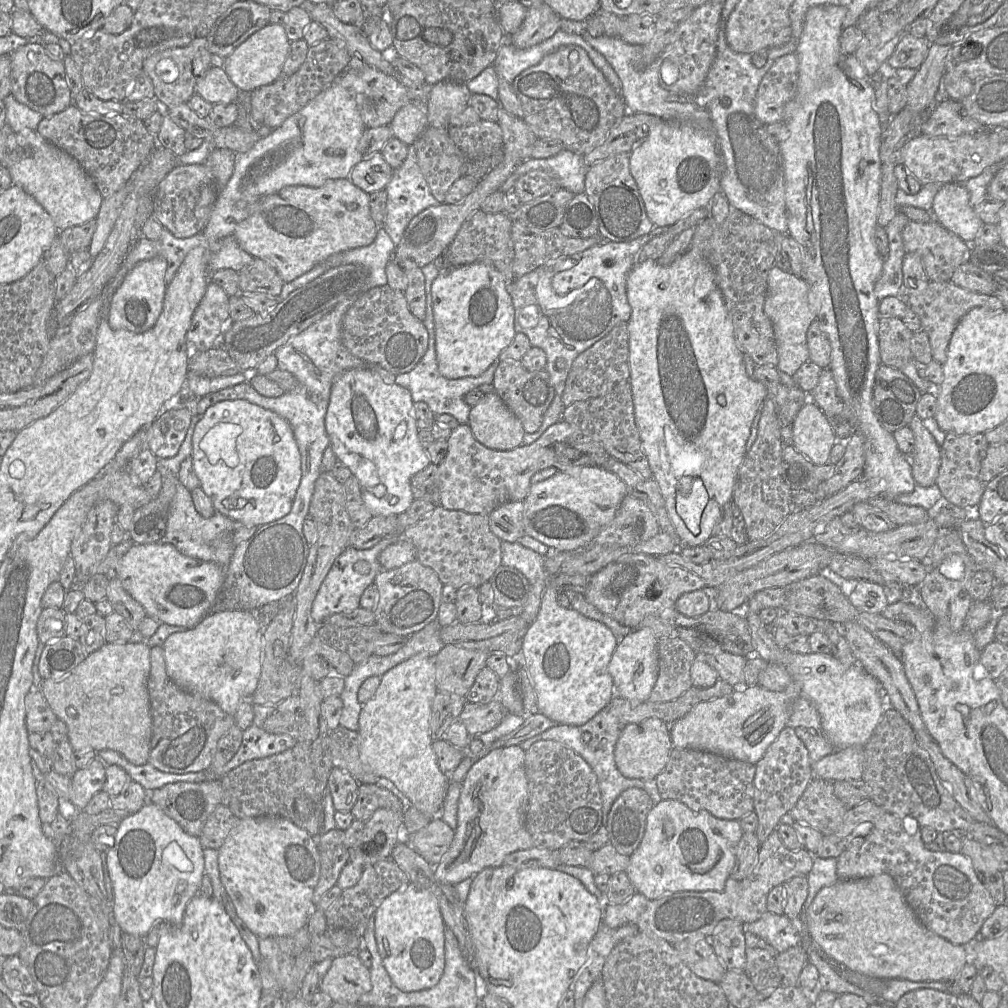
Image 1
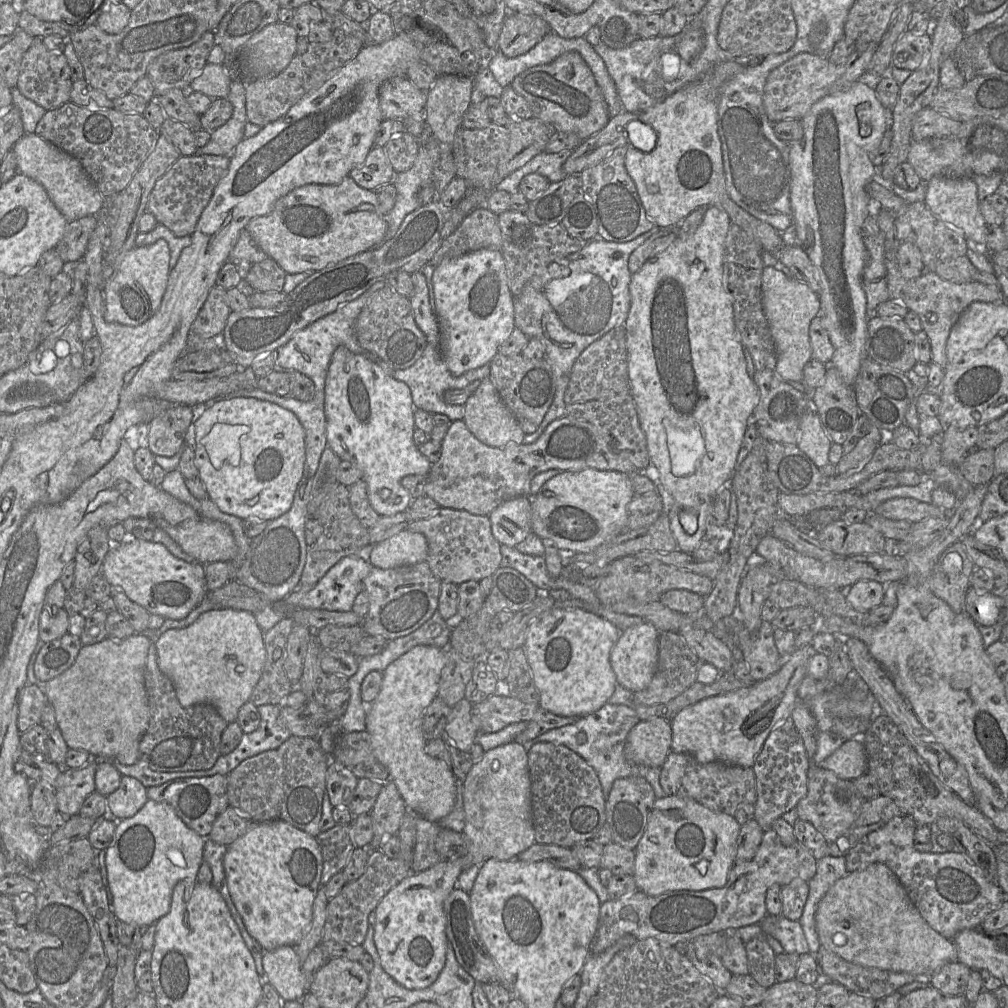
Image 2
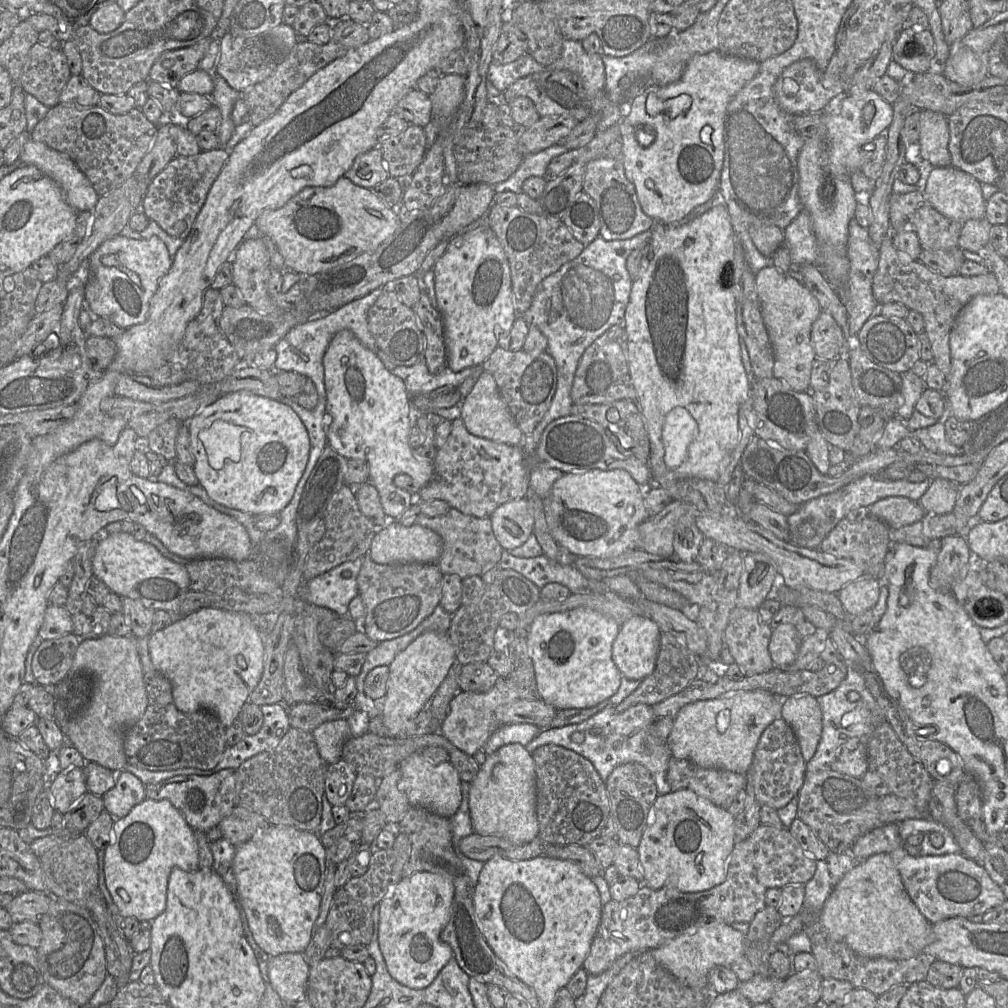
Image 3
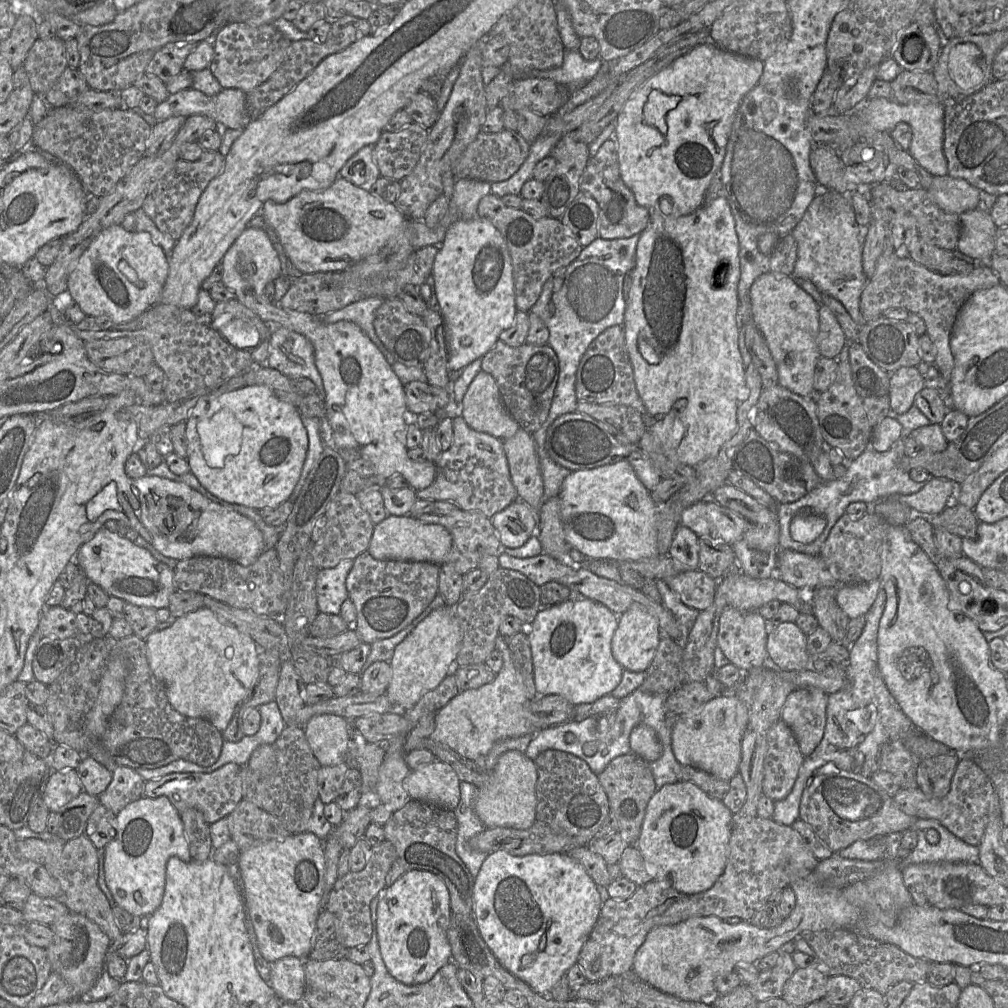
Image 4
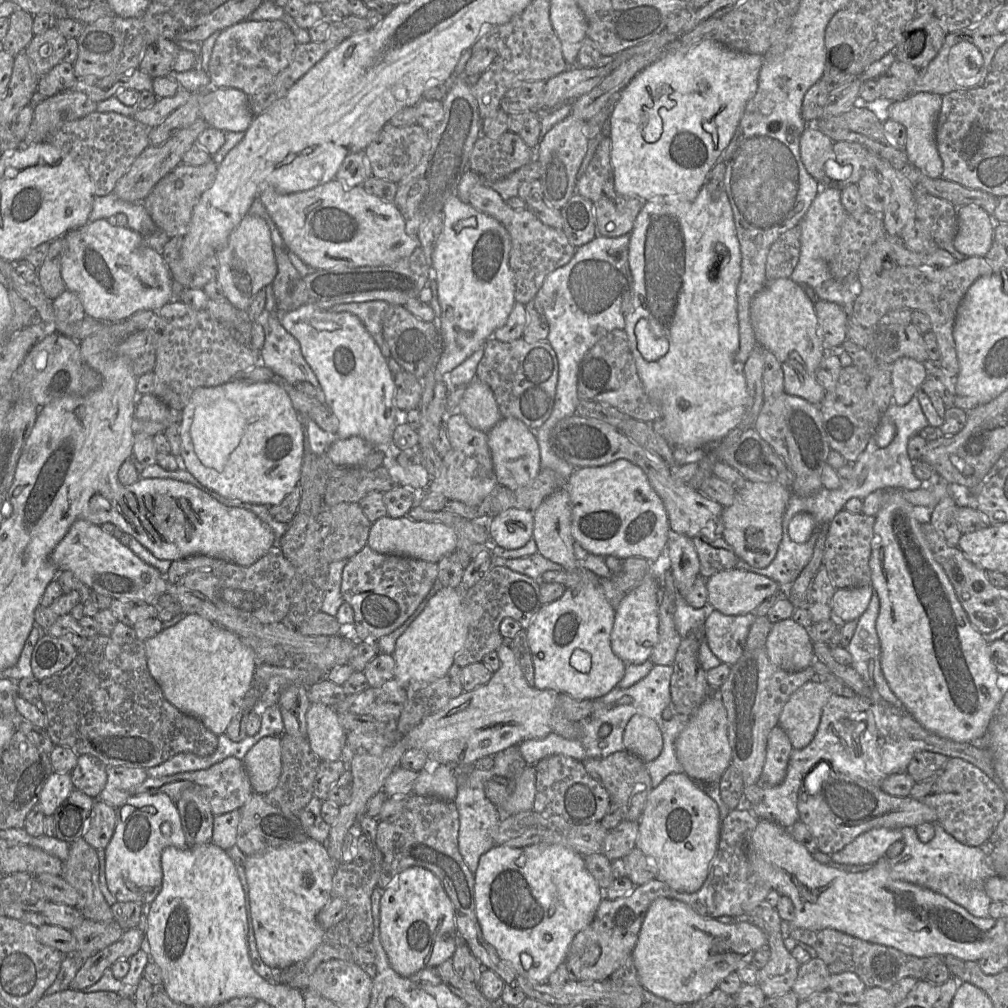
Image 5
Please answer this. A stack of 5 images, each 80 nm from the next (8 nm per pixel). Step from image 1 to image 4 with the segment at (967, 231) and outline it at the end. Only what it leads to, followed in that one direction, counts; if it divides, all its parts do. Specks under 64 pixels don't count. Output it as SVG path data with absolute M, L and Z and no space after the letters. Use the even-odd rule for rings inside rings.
M949 175L933 176L927 189L936 204L945 212L960 216L980 205L980 191L969 182Z

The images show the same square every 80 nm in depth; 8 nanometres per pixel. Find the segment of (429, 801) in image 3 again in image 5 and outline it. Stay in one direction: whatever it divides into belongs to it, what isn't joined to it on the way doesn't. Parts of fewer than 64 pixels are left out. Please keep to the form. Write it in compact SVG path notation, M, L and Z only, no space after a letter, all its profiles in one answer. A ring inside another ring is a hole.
M428 760L424 768L418 772L412 793L443 801L454 801L457 796L457 774L448 764Z

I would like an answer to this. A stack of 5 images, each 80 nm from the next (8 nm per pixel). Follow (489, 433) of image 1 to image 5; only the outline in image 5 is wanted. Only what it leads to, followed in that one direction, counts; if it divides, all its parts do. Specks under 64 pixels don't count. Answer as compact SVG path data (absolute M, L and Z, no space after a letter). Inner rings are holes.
M475 378L460 401L460 412L473 428L488 433L502 418L492 389Z

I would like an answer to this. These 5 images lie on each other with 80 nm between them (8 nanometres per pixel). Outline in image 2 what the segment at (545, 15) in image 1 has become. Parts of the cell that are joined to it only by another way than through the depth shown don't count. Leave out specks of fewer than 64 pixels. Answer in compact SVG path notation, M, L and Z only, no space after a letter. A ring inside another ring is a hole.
M508 13L498 40L498 50L508 58L515 58L535 47L549 32L550 26L539 16Z

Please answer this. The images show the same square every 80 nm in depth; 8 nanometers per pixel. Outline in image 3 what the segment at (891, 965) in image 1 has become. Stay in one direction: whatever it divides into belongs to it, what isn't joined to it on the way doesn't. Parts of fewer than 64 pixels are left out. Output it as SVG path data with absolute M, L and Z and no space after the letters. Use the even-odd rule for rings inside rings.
M880 853L860 861L836 885L819 915L820 931L847 944L853 951L868 958L907 959L922 953L933 940L932 924L926 920L909 897L900 874L889 854Z

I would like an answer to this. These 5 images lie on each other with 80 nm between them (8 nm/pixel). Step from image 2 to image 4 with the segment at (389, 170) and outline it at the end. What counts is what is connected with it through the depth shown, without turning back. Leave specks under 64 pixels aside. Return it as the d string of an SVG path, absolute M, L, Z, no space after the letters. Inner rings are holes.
M373 145L362 147L350 157L341 168L339 176L355 186L370 191L370 186L381 176L373 159Z

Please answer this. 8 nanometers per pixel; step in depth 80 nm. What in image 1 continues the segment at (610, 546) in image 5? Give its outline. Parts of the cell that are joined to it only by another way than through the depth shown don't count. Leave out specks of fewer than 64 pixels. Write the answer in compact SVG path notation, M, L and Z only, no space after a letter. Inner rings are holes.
M582 466L558 470L550 478L531 484L523 500L525 535L535 538L553 551L579 549L612 521L626 495L624 482L603 467Z

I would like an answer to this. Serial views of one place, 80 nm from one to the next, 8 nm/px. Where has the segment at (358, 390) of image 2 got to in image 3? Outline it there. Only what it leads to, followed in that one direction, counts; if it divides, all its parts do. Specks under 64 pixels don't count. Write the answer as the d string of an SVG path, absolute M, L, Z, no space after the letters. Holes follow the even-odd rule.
M347 329L337 332L332 338L324 354L323 365L327 394L326 411L332 417L332 423L327 430L328 445L347 460L360 459L368 463L369 483L377 488L384 513L387 517L398 518L410 507L412 494L395 486L394 477L397 474L407 474L419 487L424 487L434 472L434 462L415 458L409 445L410 397L404 382L387 370L378 356Z

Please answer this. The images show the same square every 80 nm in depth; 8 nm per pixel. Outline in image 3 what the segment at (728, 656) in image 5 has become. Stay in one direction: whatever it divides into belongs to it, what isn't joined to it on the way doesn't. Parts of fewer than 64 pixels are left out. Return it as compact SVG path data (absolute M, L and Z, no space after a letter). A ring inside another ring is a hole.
M737 605L731 611L723 642L747 676L774 668L769 652L772 631L769 623L760 617L758 609Z

